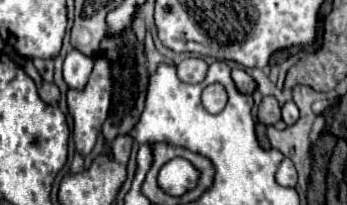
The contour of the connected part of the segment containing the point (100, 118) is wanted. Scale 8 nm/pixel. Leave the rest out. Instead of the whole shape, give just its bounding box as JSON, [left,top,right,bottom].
[67,55,113,155]

